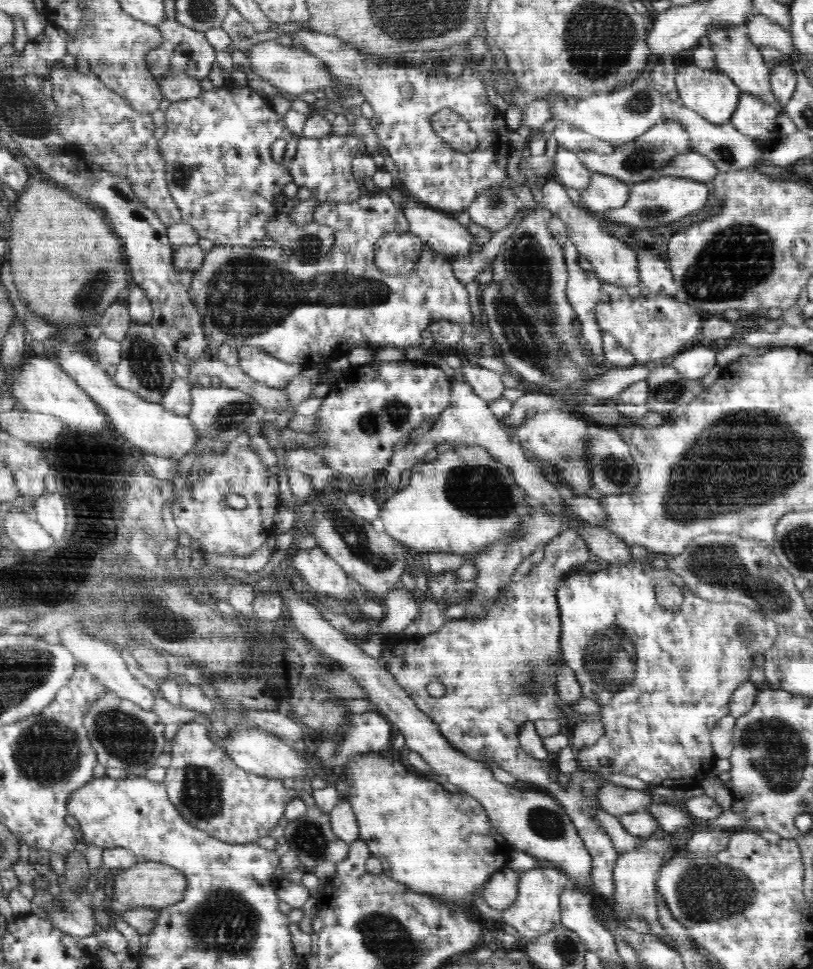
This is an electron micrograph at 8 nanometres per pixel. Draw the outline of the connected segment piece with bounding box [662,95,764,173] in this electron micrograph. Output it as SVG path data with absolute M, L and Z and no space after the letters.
M666 95L662 96L662 113L664 113L663 119L680 121L680 123L684 124L688 135L690 135L692 151L696 151L710 159L718 172L725 173L733 170L750 169L760 163L760 158L763 158L762 154L764 152L758 148L756 141L740 133L731 121L722 124L708 122L697 112L685 106L678 107L675 102L670 102Z

